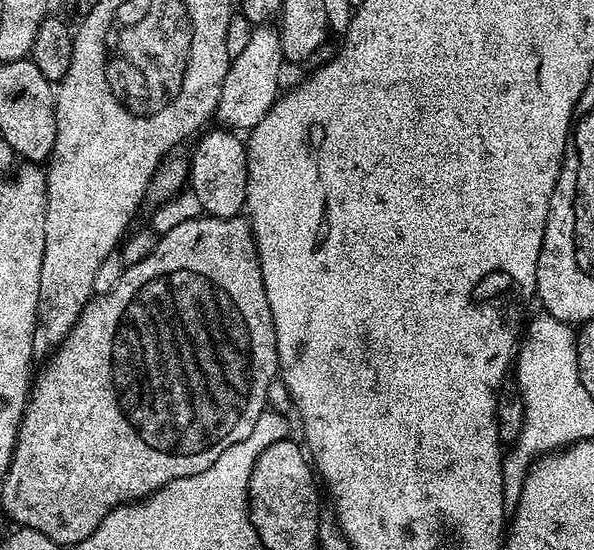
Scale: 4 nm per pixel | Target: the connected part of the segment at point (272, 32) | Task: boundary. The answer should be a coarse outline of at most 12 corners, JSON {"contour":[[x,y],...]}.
{"contour":[[256,25],[230,61],[216,121],[245,132],[279,95],[280,31]]}

